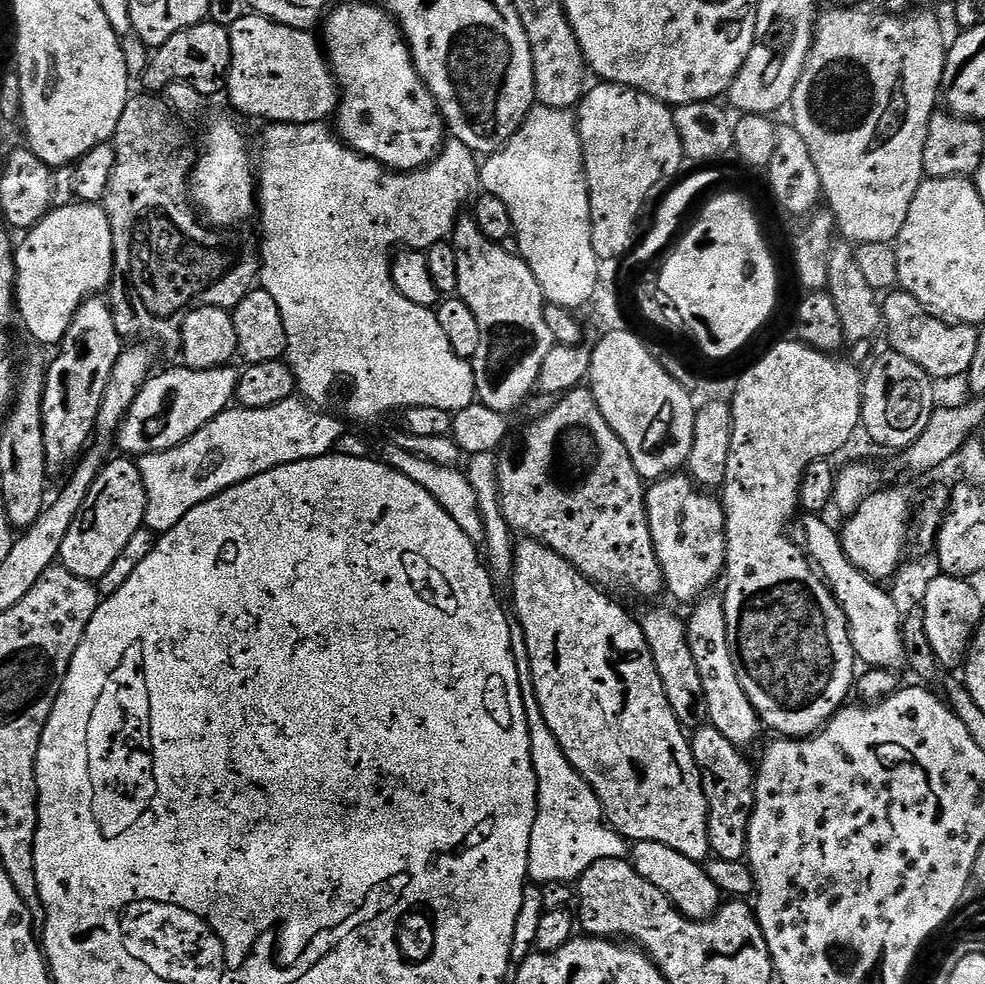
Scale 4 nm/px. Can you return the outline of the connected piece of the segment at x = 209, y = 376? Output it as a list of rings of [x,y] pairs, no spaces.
[[[179,367],[172,368],[161,376],[153,375],[140,389],[118,436],[128,451],[125,453],[149,456],[151,452],[169,452],[171,448],[185,444],[193,434],[205,428],[236,400],[236,387],[240,385],[240,377],[235,367]]]

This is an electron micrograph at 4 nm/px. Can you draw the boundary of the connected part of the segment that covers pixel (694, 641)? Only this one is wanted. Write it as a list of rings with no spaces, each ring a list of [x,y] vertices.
[[[716,594],[709,595],[699,601],[691,612],[692,617],[686,620],[688,641],[690,654],[694,654],[694,666],[698,666],[698,674],[702,677],[708,724],[725,735],[735,748],[748,750],[762,733],[762,725],[760,715],[754,710],[750,698],[746,698],[746,690],[742,690],[742,682],[738,679],[738,666],[734,666],[734,654],[730,650],[730,638],[726,630],[723,599]]]

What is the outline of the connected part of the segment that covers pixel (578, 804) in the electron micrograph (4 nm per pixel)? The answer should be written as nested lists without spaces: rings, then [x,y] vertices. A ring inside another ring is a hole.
[[[513,626],[510,630],[510,646],[514,654],[514,662],[518,666],[520,693],[530,730],[530,754],[538,782],[536,821],[534,830],[530,834],[528,879],[536,886],[548,883],[571,885],[579,880],[582,874],[586,874],[586,870],[590,870],[594,862],[602,862],[602,858],[625,859],[629,855],[630,844],[605,820],[604,807],[600,804],[596,792],[580,777],[578,770],[574,770],[562,746],[558,746],[558,738],[554,738],[554,730],[546,726],[546,718],[542,718],[542,710],[538,706],[538,698],[534,690],[526,638],[523,630],[518,626]]]

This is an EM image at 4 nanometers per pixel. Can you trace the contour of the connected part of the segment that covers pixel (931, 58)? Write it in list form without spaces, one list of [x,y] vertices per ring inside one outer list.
[[[835,6],[829,8],[829,12],[819,13],[816,22],[816,39],[812,41],[812,52],[802,70],[802,78],[798,78],[798,86],[790,101],[790,113],[792,112],[790,120],[795,124],[798,134],[802,134],[803,140],[806,141],[806,147],[810,149],[810,158],[814,158],[814,166],[818,166],[820,190],[826,204],[828,200],[827,207],[836,216],[839,235],[853,245],[873,244],[874,242],[892,244],[906,222],[906,214],[910,214],[910,202],[914,202],[914,194],[921,180],[925,179],[926,134],[930,126],[930,118],[938,108],[938,93],[944,82],[944,63],[948,57],[946,40],[944,44],[944,28],[940,25],[939,18],[932,12],[914,13],[913,11],[903,16],[890,16],[858,8],[837,8]]]

